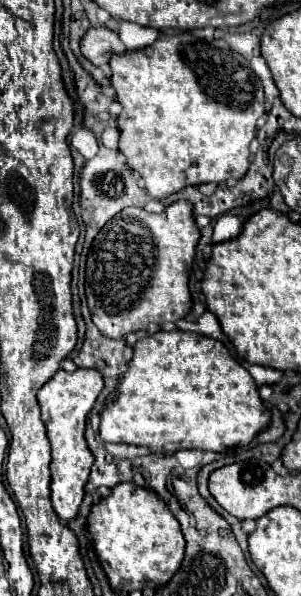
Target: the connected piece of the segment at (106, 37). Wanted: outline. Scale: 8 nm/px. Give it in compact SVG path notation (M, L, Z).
M106 26L90 28L80 40L82 56L88 58L94 66L104 66L110 62L112 54L124 54L126 46L118 38L116 32L108 30Z

